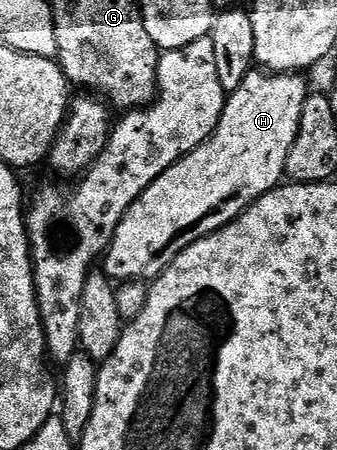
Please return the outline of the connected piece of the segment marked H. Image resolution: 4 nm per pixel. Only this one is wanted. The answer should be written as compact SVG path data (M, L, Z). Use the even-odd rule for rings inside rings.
M251 70L248 72L244 80L240 82L240 86L233 89L233 91L227 95L222 117L214 133L209 136L200 147L188 153L183 160L178 160L168 170L164 170L164 174L160 174L160 178L156 178L152 182L152 186L148 186L148 190L144 190L144 194L140 194L138 201L124 214L124 218L120 222L120 226L116 230L116 234L112 238L109 249L104 256L104 264L106 260L104 271L106 275L110 277L111 281L152 282L183 250L188 246L192 246L192 242L196 242L200 238L204 238L208 234L220 230L224 225L232 223L233 220L235 220L237 216L241 216L250 205L256 203L265 192L271 192L273 188L277 188L283 183L286 174L288 154L294 145L294 139L298 133L298 127L300 126L300 114L304 110L304 102L308 95L304 77L305 75L302 74L271 74L266 70Z

